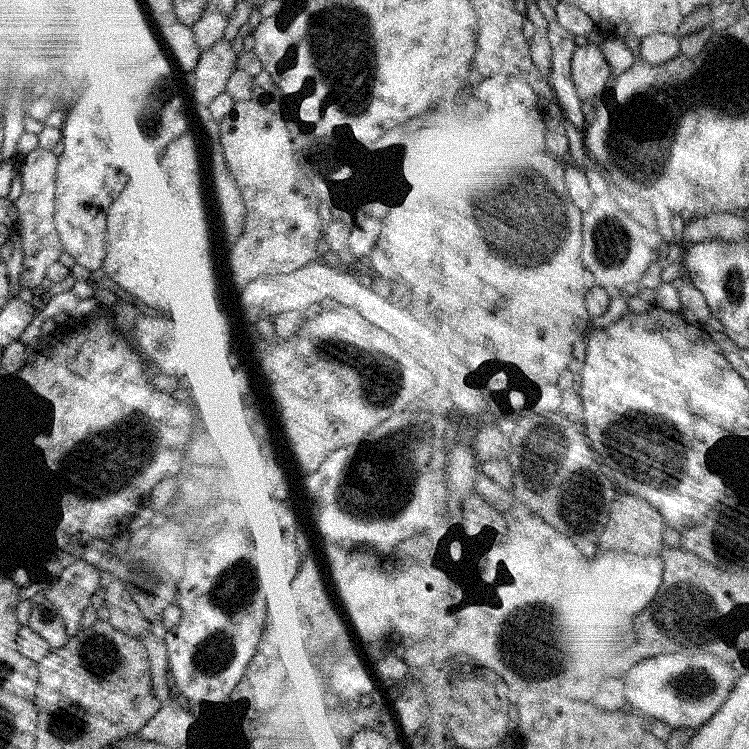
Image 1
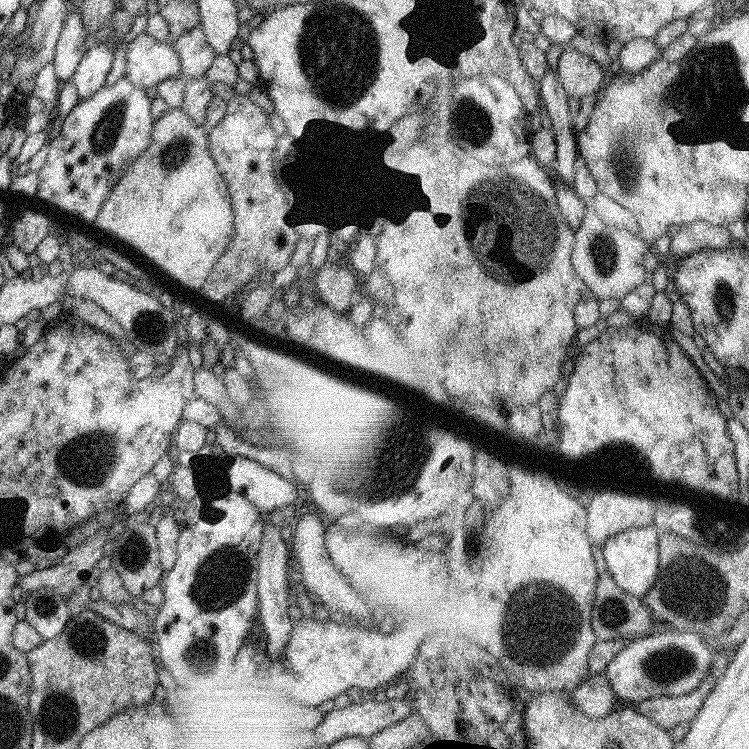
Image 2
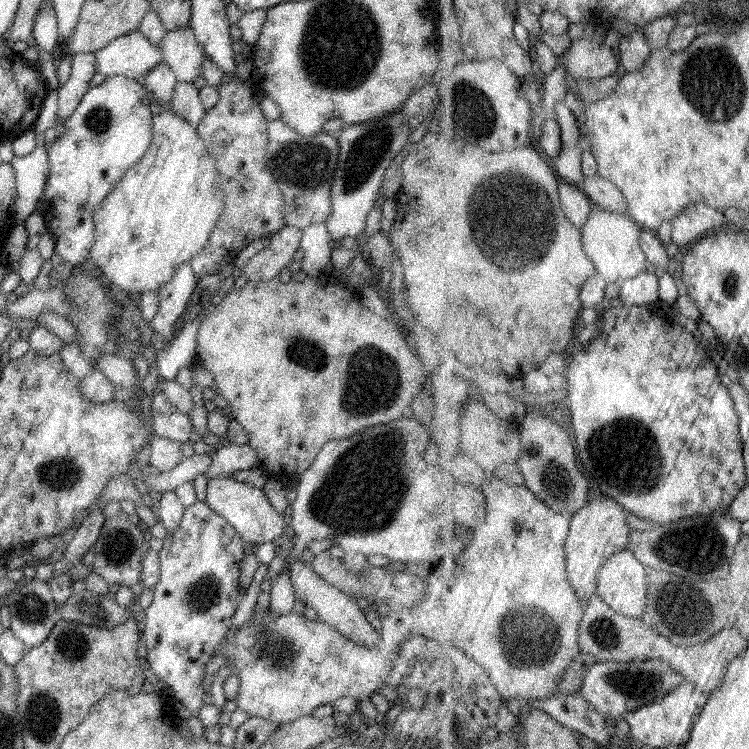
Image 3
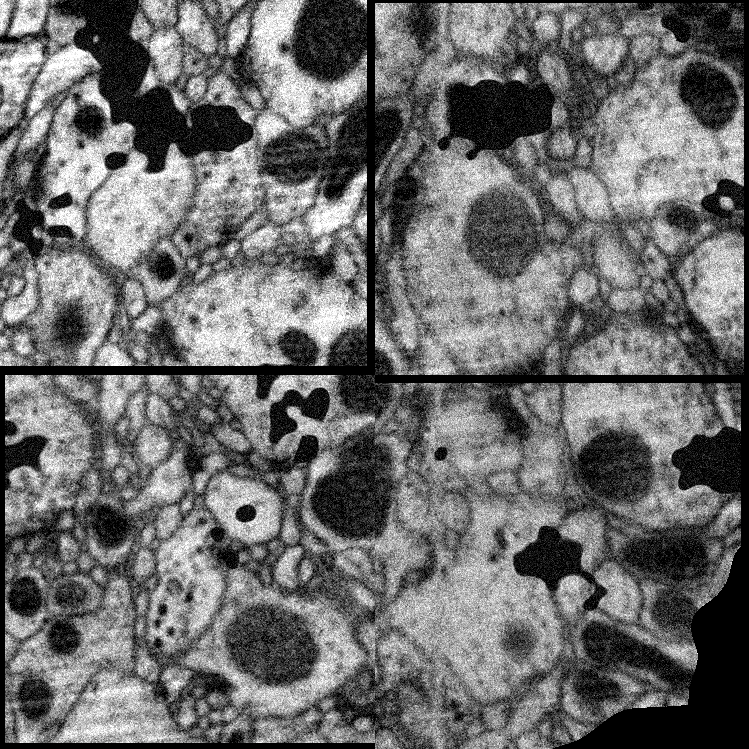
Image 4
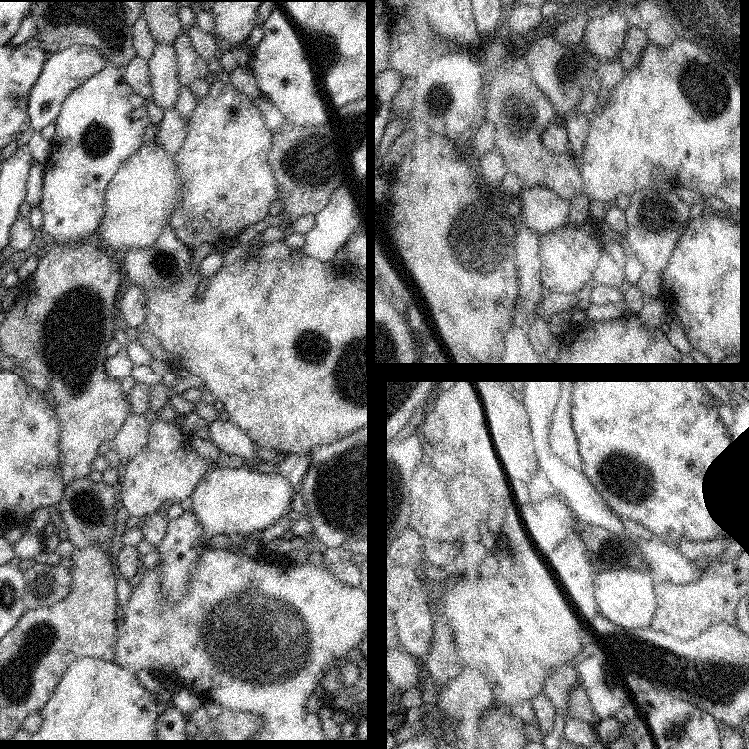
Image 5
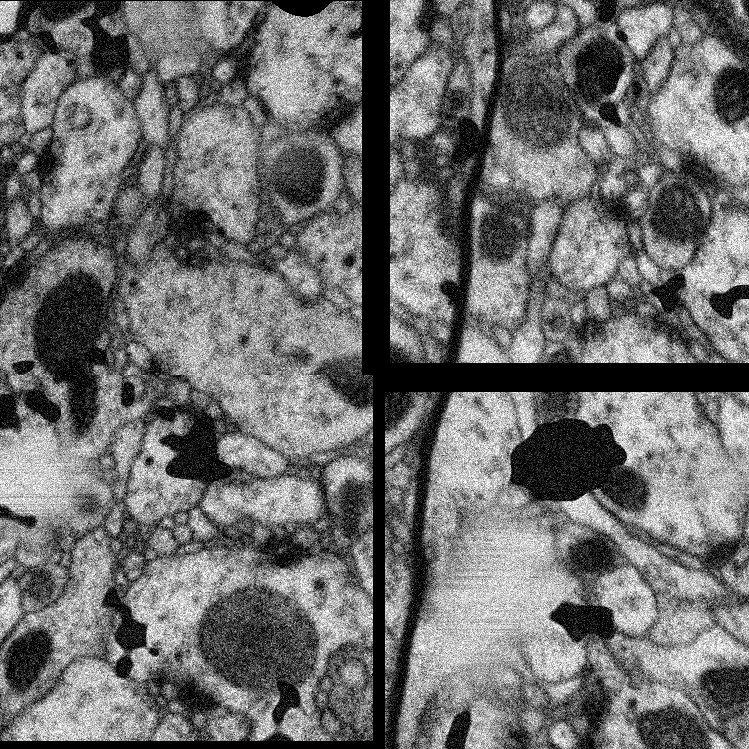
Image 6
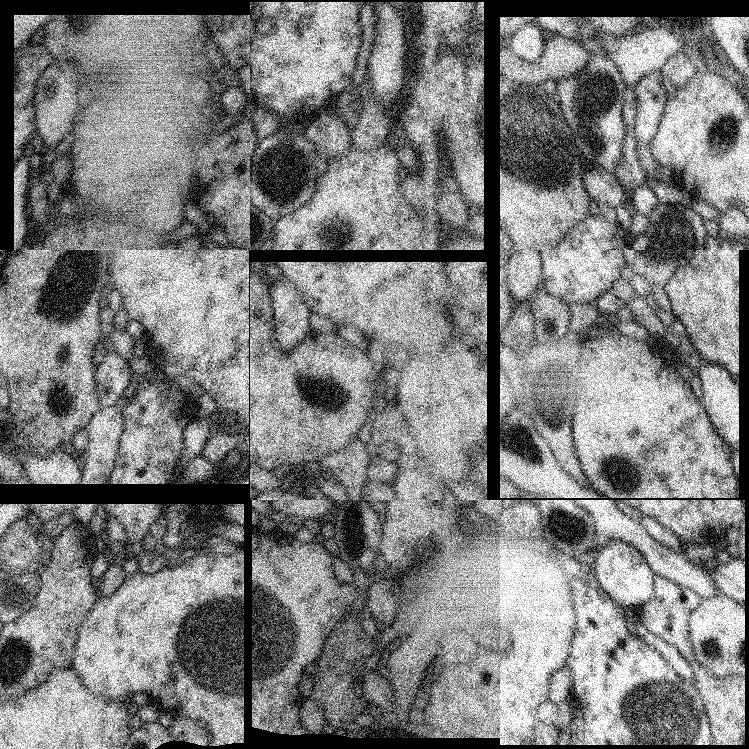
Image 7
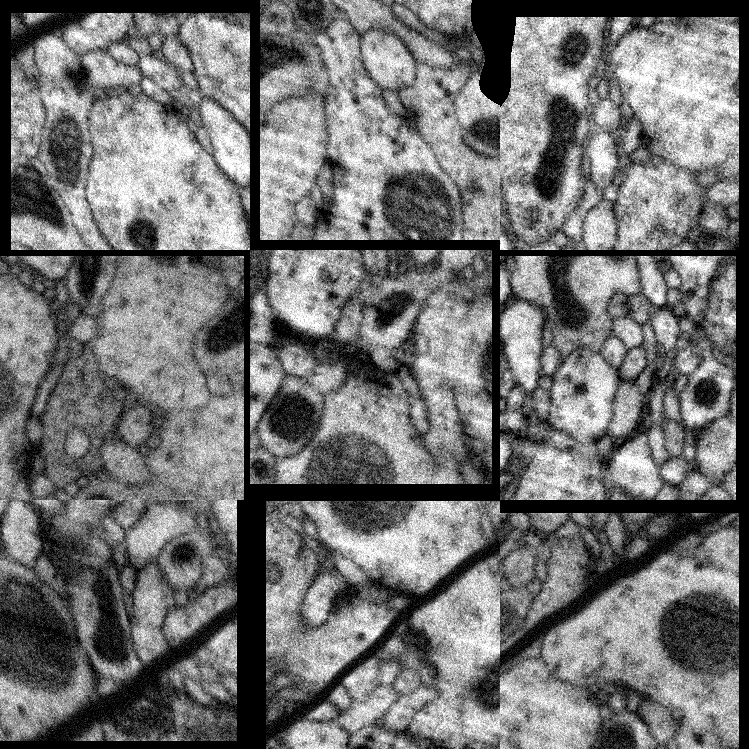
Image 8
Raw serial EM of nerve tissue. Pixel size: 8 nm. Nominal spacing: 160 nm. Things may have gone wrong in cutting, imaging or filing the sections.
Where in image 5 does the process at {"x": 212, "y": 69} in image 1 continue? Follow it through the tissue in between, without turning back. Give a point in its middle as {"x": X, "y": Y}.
{"x": 170, "y": 133}

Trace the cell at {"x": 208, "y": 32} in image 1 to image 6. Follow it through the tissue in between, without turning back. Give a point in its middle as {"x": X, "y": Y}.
{"x": 151, "y": 106}

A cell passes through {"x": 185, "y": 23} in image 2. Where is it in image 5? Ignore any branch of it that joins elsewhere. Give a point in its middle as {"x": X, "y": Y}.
{"x": 160, "y": 12}

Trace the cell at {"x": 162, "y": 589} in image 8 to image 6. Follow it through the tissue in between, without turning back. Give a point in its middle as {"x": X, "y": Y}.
{"x": 658, "y": 69}

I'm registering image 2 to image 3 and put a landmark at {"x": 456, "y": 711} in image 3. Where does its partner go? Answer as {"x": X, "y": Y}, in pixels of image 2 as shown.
{"x": 458, "y": 706}

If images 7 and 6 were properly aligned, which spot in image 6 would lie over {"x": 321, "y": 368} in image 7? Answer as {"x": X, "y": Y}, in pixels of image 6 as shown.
{"x": 333, "y": 358}

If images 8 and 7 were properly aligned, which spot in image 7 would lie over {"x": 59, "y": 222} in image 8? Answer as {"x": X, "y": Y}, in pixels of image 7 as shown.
{"x": 544, "y": 466}

